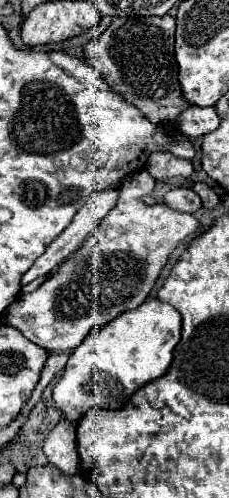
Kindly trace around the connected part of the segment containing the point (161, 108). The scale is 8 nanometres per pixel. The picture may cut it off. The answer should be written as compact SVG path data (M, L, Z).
M137 17L113 19L103 35L87 45L87 59L103 75L107 85L125 101L139 107L153 125L173 123L189 103L181 95L175 61L175 17Z

